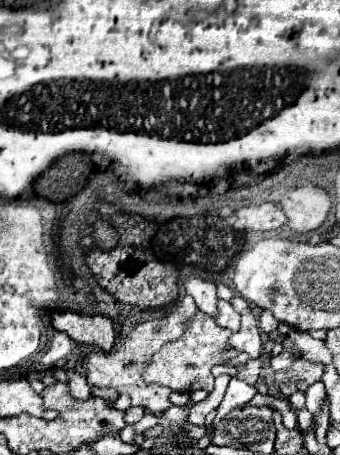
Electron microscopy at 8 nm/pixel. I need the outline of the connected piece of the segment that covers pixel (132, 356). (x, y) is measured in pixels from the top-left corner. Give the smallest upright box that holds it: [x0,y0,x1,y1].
[86,305,196,415]

